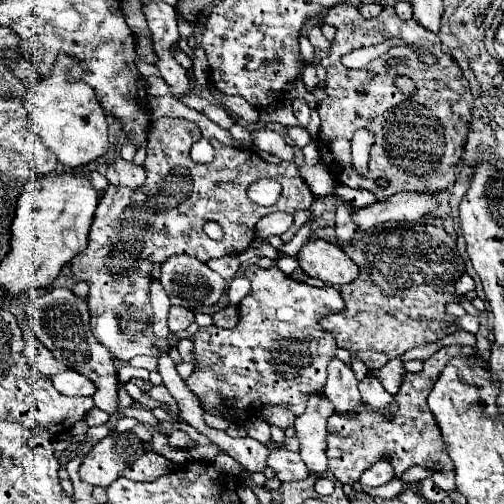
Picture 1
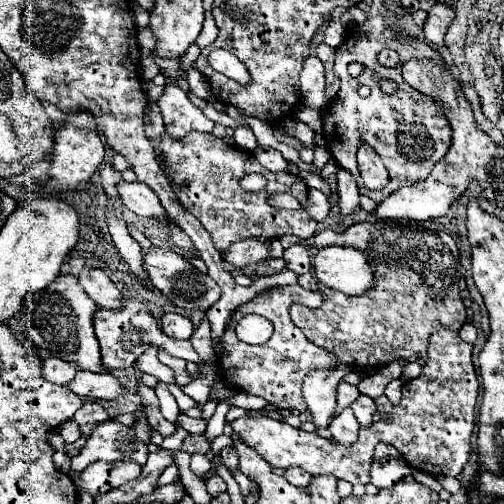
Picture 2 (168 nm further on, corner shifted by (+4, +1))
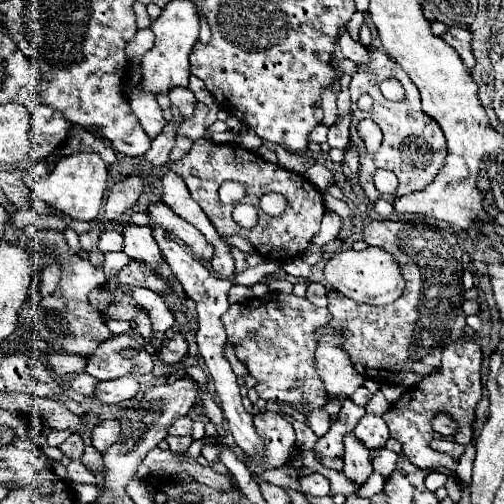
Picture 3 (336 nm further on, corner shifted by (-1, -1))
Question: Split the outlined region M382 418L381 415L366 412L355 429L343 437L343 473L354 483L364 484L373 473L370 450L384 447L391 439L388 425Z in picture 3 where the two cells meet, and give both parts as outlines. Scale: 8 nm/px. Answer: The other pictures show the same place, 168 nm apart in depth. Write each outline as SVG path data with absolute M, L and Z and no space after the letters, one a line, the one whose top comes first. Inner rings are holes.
M366 412L353 430L369 450L384 447L384 444L391 439L388 425L382 418L381 415Z
M349 431L343 437L344 465L343 473L354 483L364 484L373 473L370 450L366 448L354 431Z

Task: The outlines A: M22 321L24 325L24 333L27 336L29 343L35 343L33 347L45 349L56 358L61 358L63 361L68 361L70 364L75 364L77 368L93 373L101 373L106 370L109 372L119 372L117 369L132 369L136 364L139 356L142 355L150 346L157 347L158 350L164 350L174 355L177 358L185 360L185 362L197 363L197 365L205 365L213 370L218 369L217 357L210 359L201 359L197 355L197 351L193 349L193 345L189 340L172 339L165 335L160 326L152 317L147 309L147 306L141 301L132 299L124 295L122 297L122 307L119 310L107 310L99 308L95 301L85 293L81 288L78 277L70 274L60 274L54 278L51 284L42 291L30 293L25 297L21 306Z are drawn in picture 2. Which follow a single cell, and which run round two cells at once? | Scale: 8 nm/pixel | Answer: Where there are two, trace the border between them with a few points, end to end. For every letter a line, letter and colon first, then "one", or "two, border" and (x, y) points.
A: two, border (99, 308), (93, 314), (92, 322), (93, 332), (99, 345), (100, 363), (104, 369)

